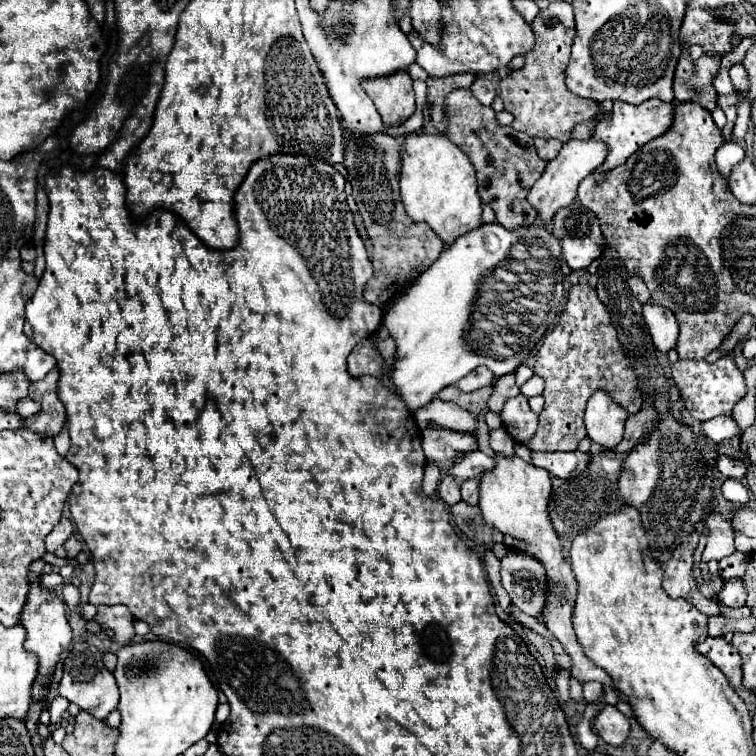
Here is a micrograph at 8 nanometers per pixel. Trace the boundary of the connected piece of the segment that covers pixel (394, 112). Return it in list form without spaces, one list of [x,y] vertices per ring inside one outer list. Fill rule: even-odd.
[[[395,71],[385,77],[363,79],[361,87],[373,99],[383,123],[387,125],[403,123],[415,111],[413,81],[407,71]]]

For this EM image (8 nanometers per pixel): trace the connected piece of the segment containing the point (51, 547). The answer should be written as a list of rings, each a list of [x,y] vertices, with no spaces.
[[[61,519],[59,523],[57,523],[57,527],[47,535],[47,539],[45,539],[45,549],[49,551],[49,553],[53,553],[59,545],[63,545],[71,535],[73,535],[75,531],[73,531],[73,523],[69,521],[69,519]]]

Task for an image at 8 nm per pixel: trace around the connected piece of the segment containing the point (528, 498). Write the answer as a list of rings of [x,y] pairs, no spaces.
[[[495,457],[495,461],[497,461],[495,469],[491,473],[485,473],[481,477],[481,483],[479,483],[479,489],[481,489],[479,507],[483,511],[485,521],[493,529],[501,531],[503,535],[509,535],[509,537],[505,537],[505,545],[511,543],[509,549],[519,549],[519,551],[535,557],[545,567],[547,585],[549,585],[551,595],[547,595],[545,609],[541,611],[539,621],[545,623],[549,633],[569,653],[571,677],[575,677],[581,683],[599,681],[603,685],[611,685],[609,675],[583,655],[581,645],[577,643],[577,639],[573,635],[571,619],[573,619],[573,607],[575,607],[575,597],[577,597],[577,579],[571,571],[571,565],[563,557],[561,539],[557,537],[553,523],[551,523],[551,517],[549,517],[549,511],[547,511],[547,505],[551,499],[551,477],[549,477],[549,473],[545,473],[541,467],[525,463],[519,457]]]

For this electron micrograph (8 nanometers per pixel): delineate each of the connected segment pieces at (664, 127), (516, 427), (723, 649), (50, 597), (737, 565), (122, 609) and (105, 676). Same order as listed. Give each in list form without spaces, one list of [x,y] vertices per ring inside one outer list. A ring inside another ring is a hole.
[[[657,97],[643,101],[639,105],[629,105],[629,103],[617,101],[613,115],[605,121],[599,121],[599,125],[593,133],[595,139],[601,139],[609,147],[609,155],[607,155],[605,163],[597,169],[597,173],[605,173],[607,169],[615,169],[617,165],[623,165],[639,147],[643,147],[651,139],[657,139],[659,135],[665,135],[673,125],[673,109],[675,109],[673,101],[665,103]]]
[[[517,395],[509,399],[501,411],[503,427],[509,431],[509,435],[519,443],[529,443],[529,439],[535,435],[537,429],[537,415],[529,409],[527,397]]]
[[[707,637],[705,641],[697,643],[697,651],[723,671],[733,689],[741,687],[741,661],[737,649],[731,643],[727,643],[725,639]]]
[[[37,559],[29,567],[29,593],[27,593],[27,603],[21,611],[21,625],[27,629],[25,649],[33,651],[39,657],[39,675],[37,675],[37,681],[33,683],[33,699],[41,699],[41,695],[45,691],[43,681],[47,681],[53,675],[61,653],[71,645],[71,627],[69,627],[67,615],[65,615],[65,603],[55,595],[53,589],[45,589],[41,585],[43,565],[45,563],[41,559]]]
[[[735,551],[733,555],[725,557],[719,561],[719,575],[727,581],[727,579],[743,579],[745,569],[747,569],[747,555]]]
[[[101,605],[97,607],[95,621],[113,631],[113,641],[119,645],[127,645],[135,637],[133,629],[133,615],[125,605]]]
[[[75,643],[65,657],[63,677],[59,681],[59,695],[75,703],[79,709],[91,713],[95,719],[105,719],[119,703],[119,691],[113,675],[105,669],[101,661],[101,651],[89,643]]]

